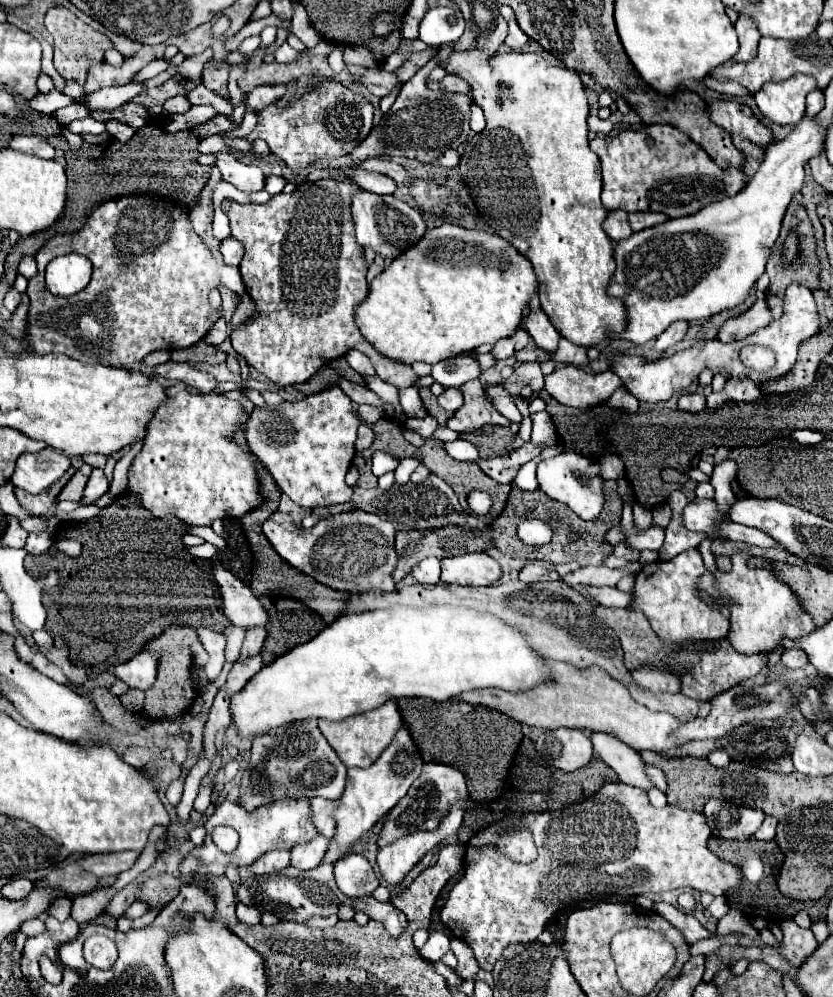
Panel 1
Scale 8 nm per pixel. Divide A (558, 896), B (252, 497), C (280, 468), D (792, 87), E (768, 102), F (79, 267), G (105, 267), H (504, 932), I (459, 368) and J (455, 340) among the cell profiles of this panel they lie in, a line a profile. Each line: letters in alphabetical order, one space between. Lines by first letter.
A H
B
C
D E
F
G
I
J

